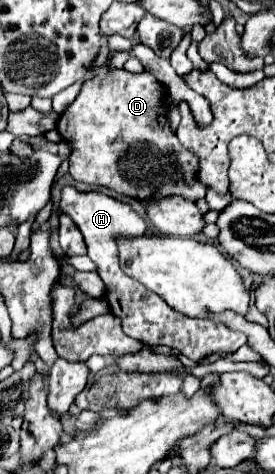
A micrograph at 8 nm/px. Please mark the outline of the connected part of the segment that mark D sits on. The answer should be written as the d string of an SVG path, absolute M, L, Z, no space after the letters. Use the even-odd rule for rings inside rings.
M102 66L96 68L96 72L98 72L96 78L88 80L82 86L78 98L68 106L68 110L60 116L56 124L64 140L70 142L74 148L68 160L70 176L76 182L84 182L88 186L104 186L140 202L166 196L182 196L192 202L204 198L208 188L196 178L198 158L196 154L180 146L176 134L170 128L168 108L164 104L166 100L164 84L160 84L158 78L146 70L142 73L126 72L126 70L108 72L108 66Z

